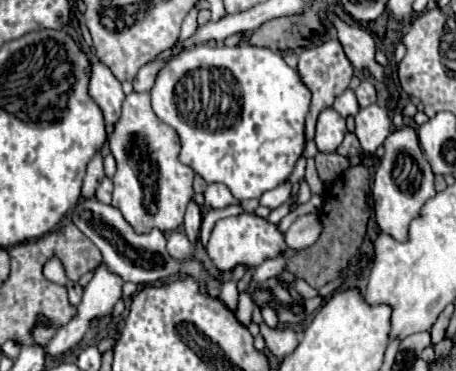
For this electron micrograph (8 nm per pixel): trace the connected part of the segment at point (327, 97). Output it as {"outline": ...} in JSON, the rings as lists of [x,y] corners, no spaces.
{"outline":[[[329,41],[329,43],[323,43],[323,45],[315,47],[315,49],[303,51],[299,55],[297,71],[301,75],[303,85],[311,91],[311,107],[309,107],[309,113],[307,113],[307,119],[305,119],[305,139],[313,140],[315,136],[315,123],[317,123],[319,113],[323,109],[331,107],[333,99],[337,95],[341,95],[349,87],[349,81],[353,77],[353,65],[349,63],[341,43],[339,41]]]}

